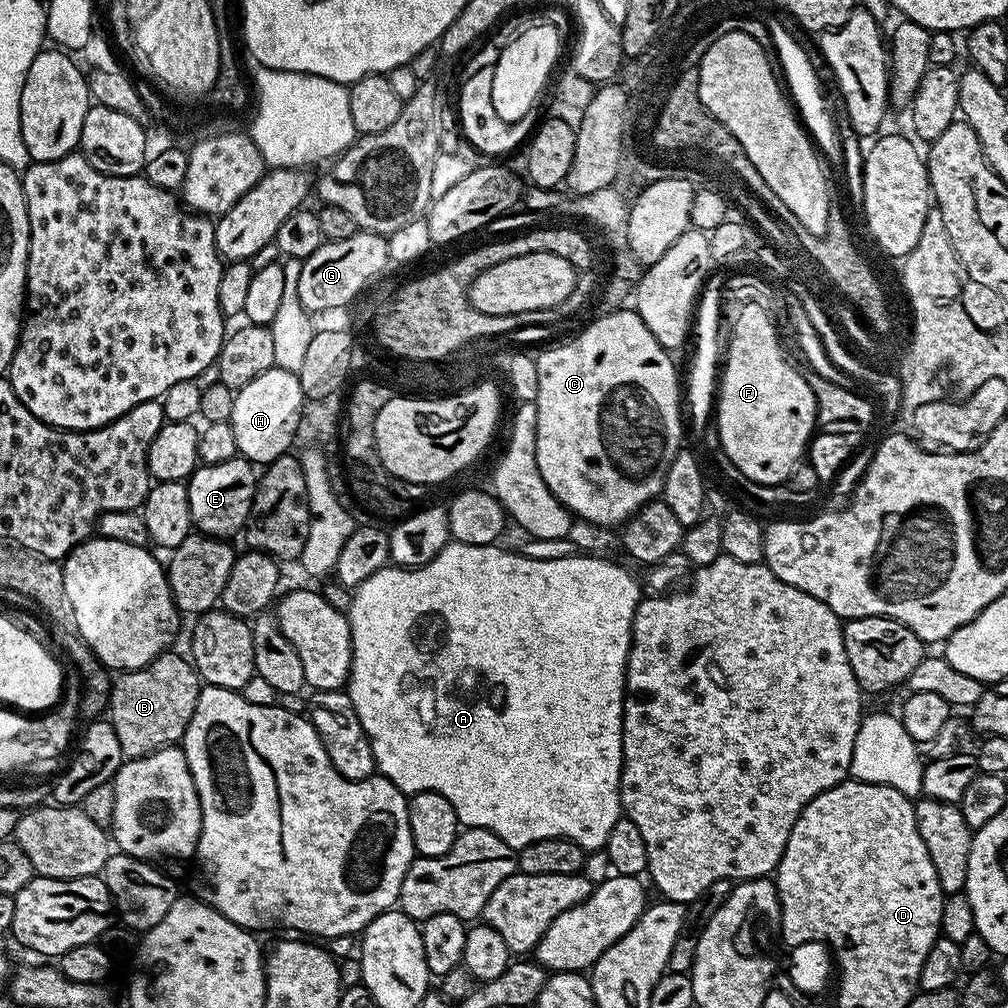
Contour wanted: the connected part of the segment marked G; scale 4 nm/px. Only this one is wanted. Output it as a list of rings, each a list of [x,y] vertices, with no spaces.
[[[359,230],[353,237],[342,238],[341,241],[329,240],[302,261],[298,298],[310,314],[335,307],[348,308],[351,300],[389,264],[387,239],[377,232]]]

